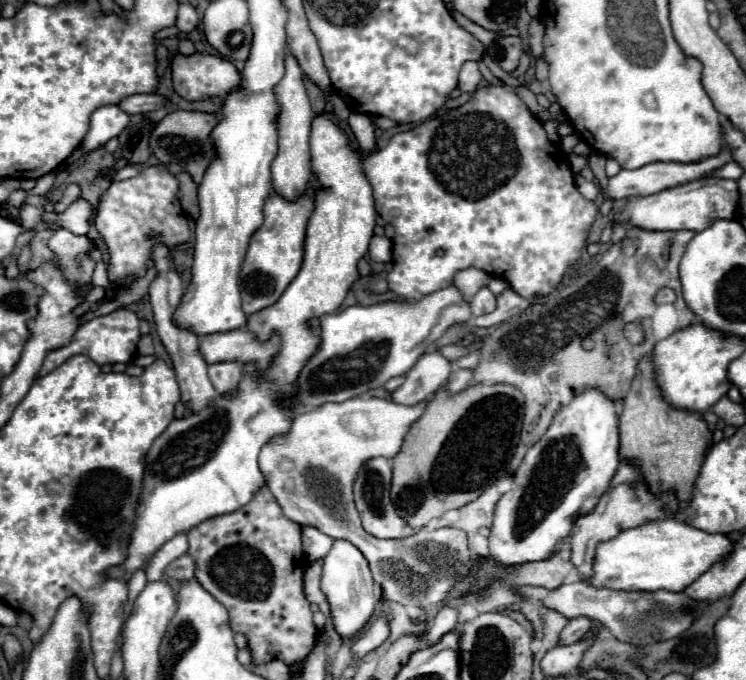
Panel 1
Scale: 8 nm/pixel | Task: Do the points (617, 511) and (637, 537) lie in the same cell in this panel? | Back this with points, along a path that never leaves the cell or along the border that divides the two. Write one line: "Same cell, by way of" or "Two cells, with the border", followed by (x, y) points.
Two cells, with the border (596, 549), (598, 544), (613, 540), (624, 530), (637, 528), (648, 522), (671, 517)

